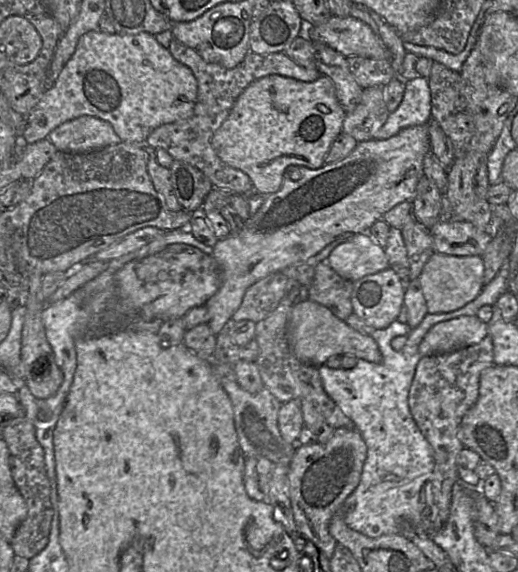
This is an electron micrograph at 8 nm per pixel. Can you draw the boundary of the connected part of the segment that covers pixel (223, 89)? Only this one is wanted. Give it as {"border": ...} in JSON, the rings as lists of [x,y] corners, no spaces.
{"border":[[[174,37],[168,50],[177,61],[187,66],[196,78],[197,97],[193,113],[187,119],[157,127],[149,134],[144,145],[147,148],[163,149],[174,160],[196,167],[210,180],[213,187],[249,195],[253,190],[249,177],[241,170],[228,166],[216,155],[211,144],[214,132],[229,115],[237,97],[251,82],[271,74],[312,82],[320,76],[320,72],[298,65],[284,52],[256,54],[248,51],[237,66],[227,69],[219,64],[206,62],[195,50]]]}

